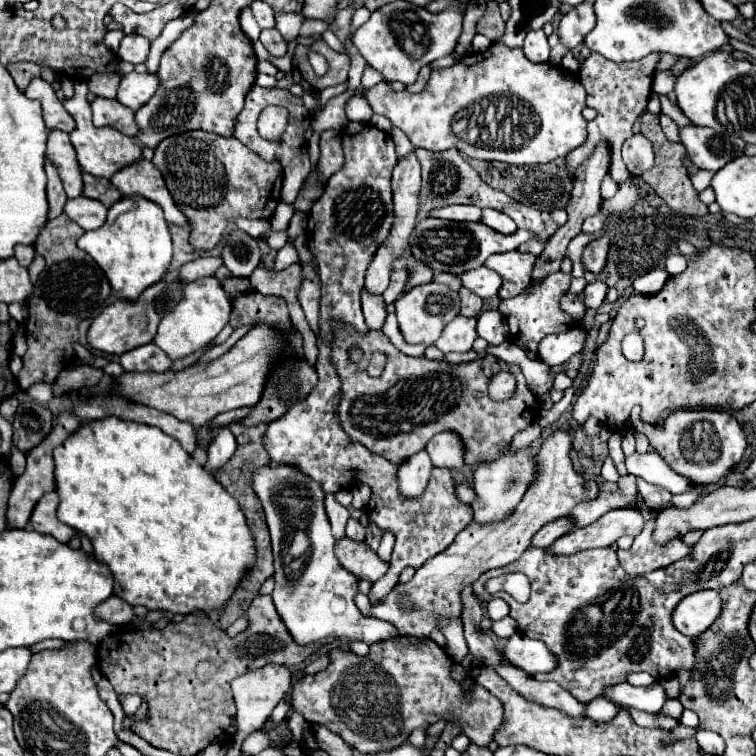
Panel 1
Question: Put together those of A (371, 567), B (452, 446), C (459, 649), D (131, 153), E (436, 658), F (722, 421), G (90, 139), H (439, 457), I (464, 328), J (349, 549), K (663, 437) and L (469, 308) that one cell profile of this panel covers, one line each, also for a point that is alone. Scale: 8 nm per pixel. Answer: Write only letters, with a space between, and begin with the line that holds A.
A J
B H
C
D G
E
F K
I
L

